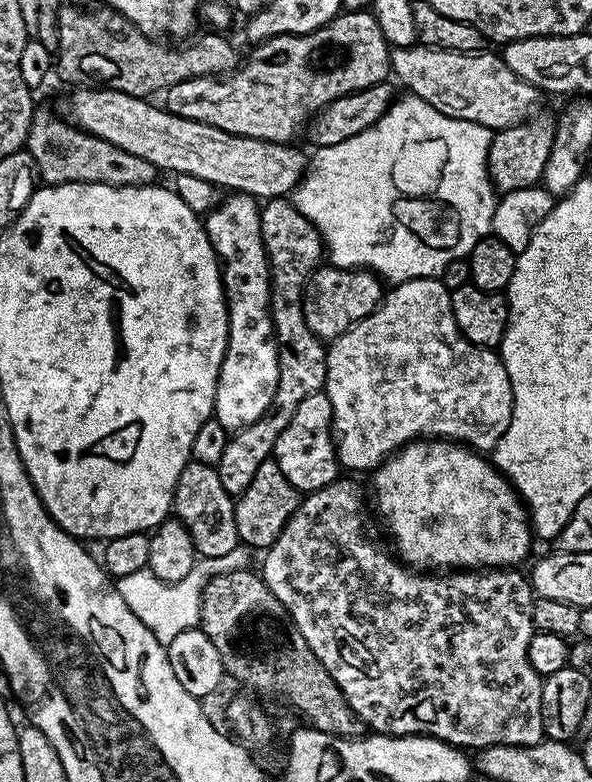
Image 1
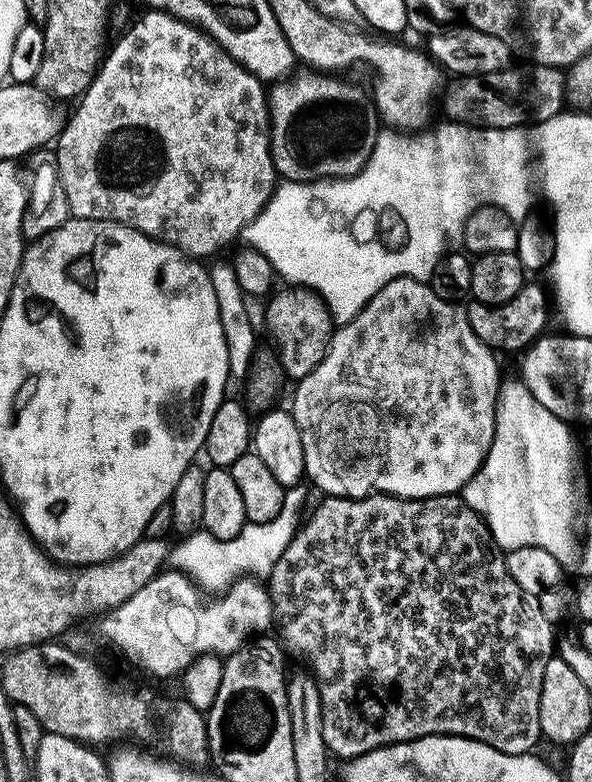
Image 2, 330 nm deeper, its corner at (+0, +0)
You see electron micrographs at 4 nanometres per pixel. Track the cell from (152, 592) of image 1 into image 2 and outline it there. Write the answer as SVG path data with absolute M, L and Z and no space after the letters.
M292 486L285 491L284 505L282 510L278 510L278 514L274 518L270 518L265 524L245 524L243 530L237 536L229 540L219 540L214 538L206 531L197 530L191 534L185 535L180 545L173 547L168 553L168 564L173 569L181 570L191 576L197 585L204 590L212 590L208 588L220 588L216 590L227 589L228 585L239 574L252 574L255 568L264 568L270 570L278 562L278 558L282 558L282 554L286 550L286 546L292 541L292 537L298 531L298 520L296 524L296 515L300 512L300 507L304 504L304 492L300 486Z

